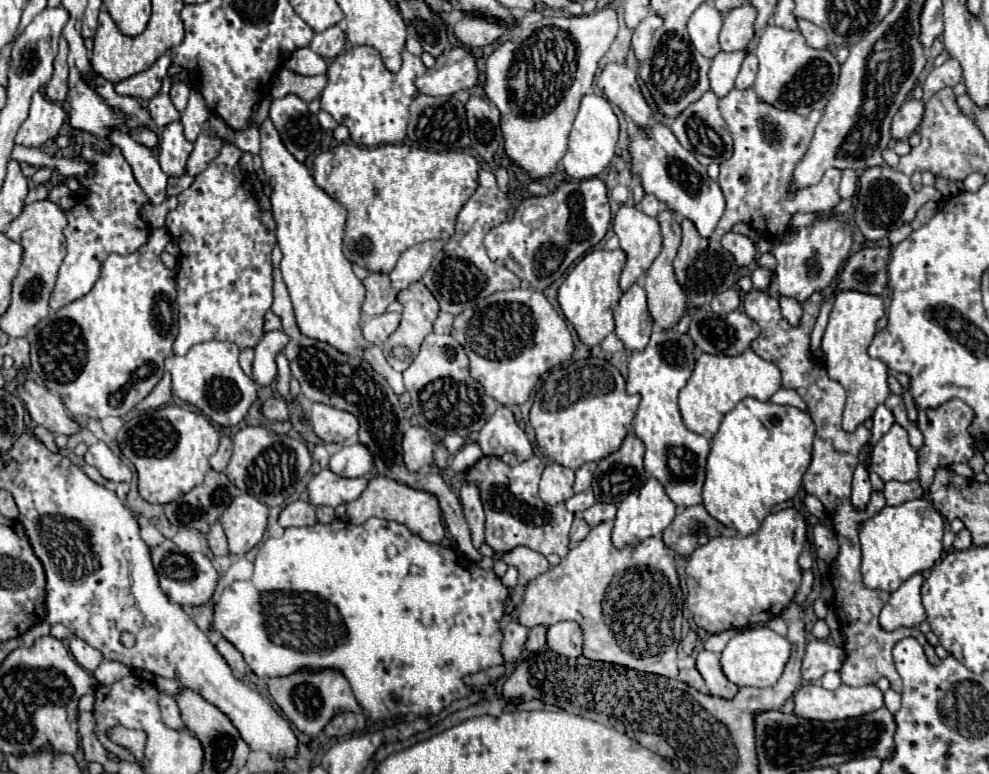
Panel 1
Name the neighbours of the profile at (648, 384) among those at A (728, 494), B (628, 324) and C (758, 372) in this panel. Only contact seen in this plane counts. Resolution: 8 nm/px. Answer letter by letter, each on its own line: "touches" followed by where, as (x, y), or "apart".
A: touches (705, 472)
B: touches (646, 344)
C: touches (679, 409)

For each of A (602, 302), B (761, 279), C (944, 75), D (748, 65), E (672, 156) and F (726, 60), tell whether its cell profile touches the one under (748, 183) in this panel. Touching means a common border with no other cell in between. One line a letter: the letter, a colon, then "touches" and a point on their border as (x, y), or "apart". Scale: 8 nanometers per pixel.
A: apart
B: apart
C: apart
D: touches (742, 89)
E: touches (724, 208)
F: touches (727, 93)

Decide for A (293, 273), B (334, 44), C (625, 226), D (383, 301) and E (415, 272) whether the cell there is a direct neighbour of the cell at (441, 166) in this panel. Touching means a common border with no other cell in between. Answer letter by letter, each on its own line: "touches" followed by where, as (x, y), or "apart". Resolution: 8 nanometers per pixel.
A: touches (341, 204)
B: apart
C: apart
D: touches (379, 272)
E: touches (413, 245)

